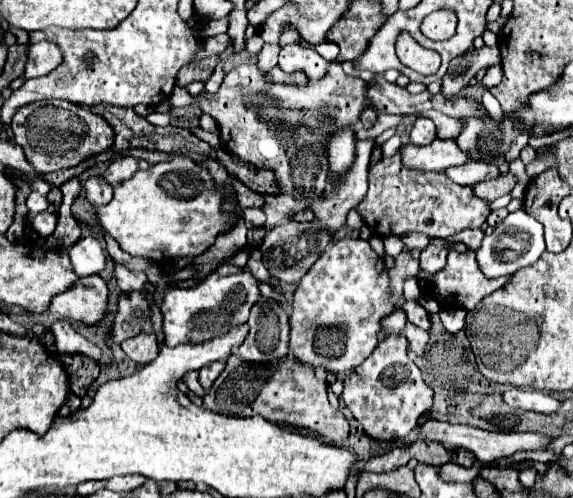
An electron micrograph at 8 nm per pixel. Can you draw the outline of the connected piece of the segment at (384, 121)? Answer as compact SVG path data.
M380 114L374 126L366 130L380 130L380 132L377 132L377 136L379 136L385 130L397 127L405 117L406 115Z

